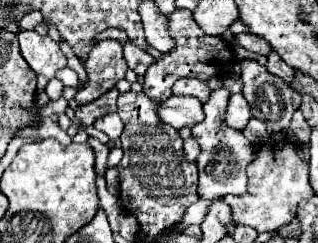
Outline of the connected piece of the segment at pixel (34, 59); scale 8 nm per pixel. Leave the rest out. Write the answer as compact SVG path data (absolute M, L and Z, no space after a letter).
M21 30L17 34L21 56L35 74L53 78L57 70L67 66L67 58L59 50L59 44L51 36L39 36L33 30Z

